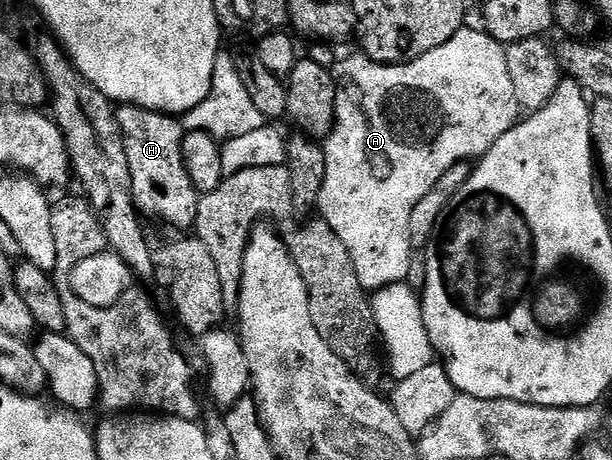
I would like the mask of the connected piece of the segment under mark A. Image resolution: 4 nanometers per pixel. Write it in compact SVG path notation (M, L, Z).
M464 26L456 34L452 34L452 38L448 38L448 42L444 42L444 46L436 46L436 50L428 50L428 54L416 58L410 64L377 64L374 60L368 59L366 55L357 54L358 56L350 56L347 60L339 59L332 69L334 85L336 85L334 128L324 141L326 173L324 174L324 190L318 199L318 208L321 219L326 221L327 226L336 234L336 238L340 238L340 242L344 242L344 246L348 246L352 266L356 266L356 278L360 278L360 286L367 290L382 288L376 294L371 295L373 320L379 337L385 339L384 342L388 348L389 371L391 368L394 380L398 382L423 370L436 358L435 350L431 346L431 339L428 338L427 328L424 326L421 297L415 292L415 289L413 292L408 285L401 282L410 272L410 255L412 255L408 238L408 218L412 218L412 210L416 206L416 202L420 202L420 198L424 198L424 194L428 194L428 190L432 190L432 186L436 186L436 182L440 182L440 178L444 178L444 174L448 174L448 170L452 170L452 166L474 162L485 157L488 149L509 128L513 128L520 119L516 90L512 90L512 78L508 75L506 48L500 42L493 40L486 31L470 27Z

